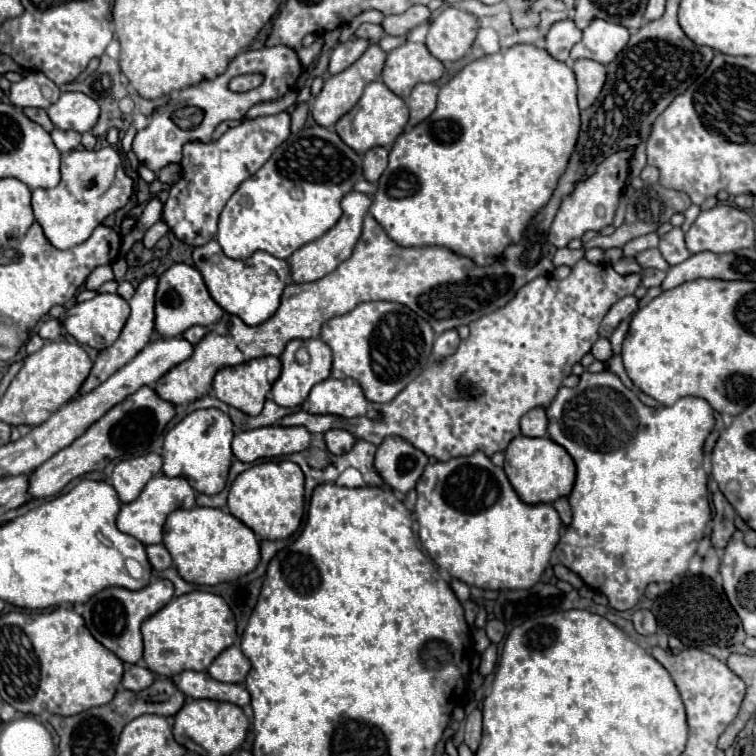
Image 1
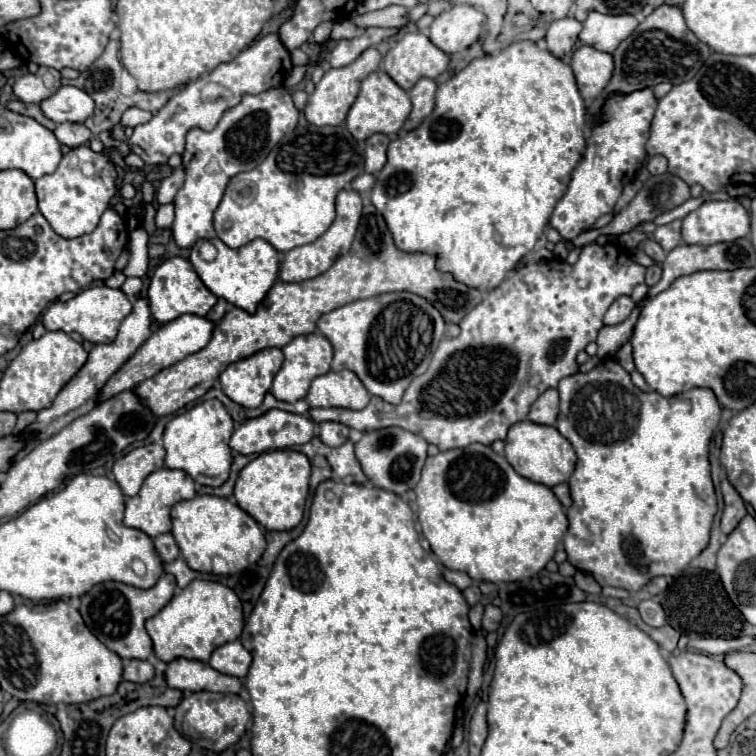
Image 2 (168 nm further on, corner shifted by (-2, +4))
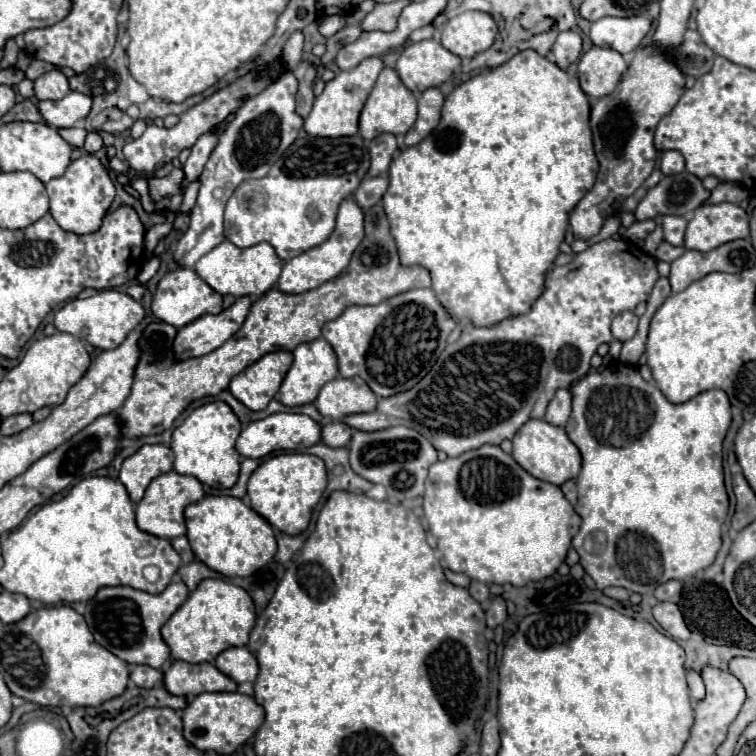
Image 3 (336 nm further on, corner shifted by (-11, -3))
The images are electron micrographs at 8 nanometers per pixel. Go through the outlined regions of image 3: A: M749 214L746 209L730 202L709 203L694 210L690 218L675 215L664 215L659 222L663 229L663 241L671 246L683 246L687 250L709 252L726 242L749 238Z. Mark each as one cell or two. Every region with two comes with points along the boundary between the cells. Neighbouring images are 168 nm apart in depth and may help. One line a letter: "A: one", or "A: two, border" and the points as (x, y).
A: two, border (688, 218), (683, 236), (684, 246)

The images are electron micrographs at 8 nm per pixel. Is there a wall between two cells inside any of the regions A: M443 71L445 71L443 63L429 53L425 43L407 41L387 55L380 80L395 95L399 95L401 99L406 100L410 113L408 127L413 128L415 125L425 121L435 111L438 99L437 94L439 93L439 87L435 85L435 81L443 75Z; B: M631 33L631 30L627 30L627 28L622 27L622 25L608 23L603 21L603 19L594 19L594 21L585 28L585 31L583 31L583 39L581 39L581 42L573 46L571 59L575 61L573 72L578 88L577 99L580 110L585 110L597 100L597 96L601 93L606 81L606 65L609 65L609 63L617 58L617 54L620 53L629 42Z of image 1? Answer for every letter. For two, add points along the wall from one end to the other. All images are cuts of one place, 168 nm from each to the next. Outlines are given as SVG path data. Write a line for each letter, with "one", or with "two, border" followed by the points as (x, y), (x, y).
A: two, border (434, 83), (419, 82), (411, 90), (406, 100)
B: two, border (575, 61), (578, 58), (590, 58), (601, 62), (605, 66)

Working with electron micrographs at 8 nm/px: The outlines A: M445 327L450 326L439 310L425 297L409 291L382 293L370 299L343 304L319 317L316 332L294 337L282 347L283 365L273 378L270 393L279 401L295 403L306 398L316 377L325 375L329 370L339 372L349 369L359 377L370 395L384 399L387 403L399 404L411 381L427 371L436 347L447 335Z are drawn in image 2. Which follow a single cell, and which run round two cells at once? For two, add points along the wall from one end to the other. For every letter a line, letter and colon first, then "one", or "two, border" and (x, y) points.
A: two, border (316, 332), (320, 332), (332, 347), (333, 354), (330, 369)

